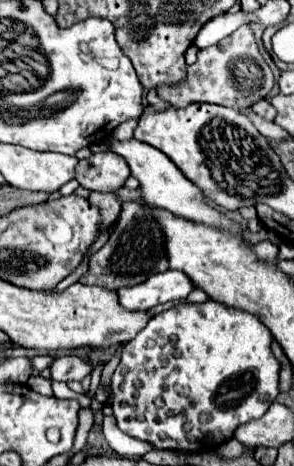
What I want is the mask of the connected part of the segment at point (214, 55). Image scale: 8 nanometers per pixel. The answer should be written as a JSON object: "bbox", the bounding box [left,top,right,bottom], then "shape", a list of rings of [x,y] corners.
{"bbox":[158,24,274,110],"shape":[[[244,24],[218,44],[198,50],[198,62],[188,66],[186,80],[176,86],[158,88],[158,96],[166,98],[174,108],[186,108],[188,104],[194,102],[208,102],[236,110],[246,110],[254,102],[264,100],[272,88],[274,88],[274,74],[260,56],[250,26]]]}

